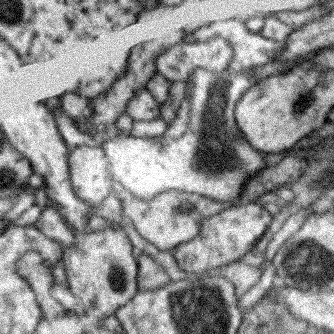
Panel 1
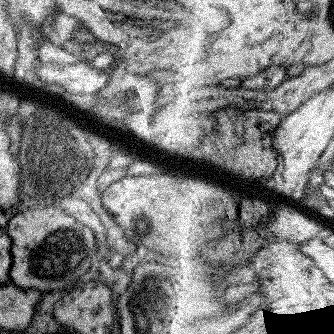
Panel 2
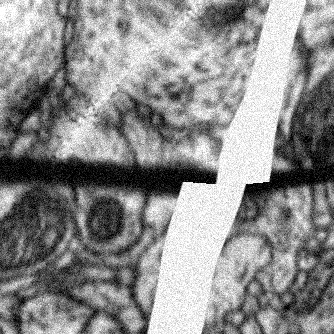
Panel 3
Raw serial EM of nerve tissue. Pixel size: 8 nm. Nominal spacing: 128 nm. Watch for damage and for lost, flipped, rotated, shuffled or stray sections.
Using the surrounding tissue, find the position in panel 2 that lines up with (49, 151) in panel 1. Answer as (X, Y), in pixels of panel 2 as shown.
(295, 134)

